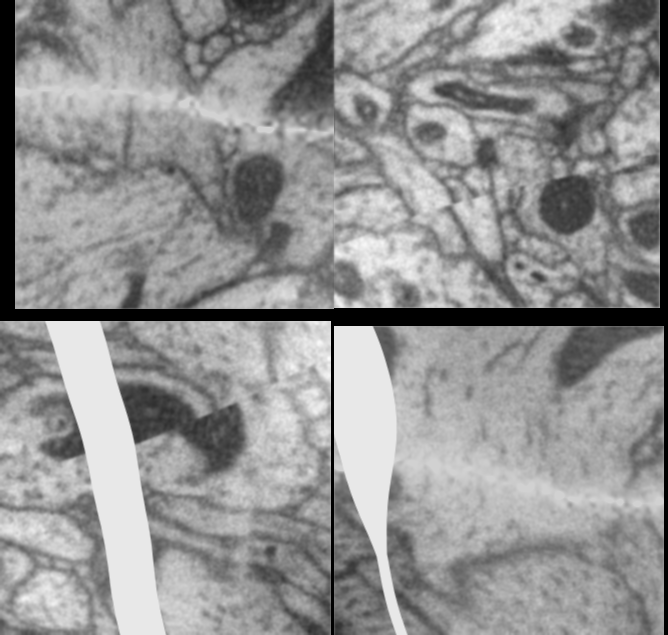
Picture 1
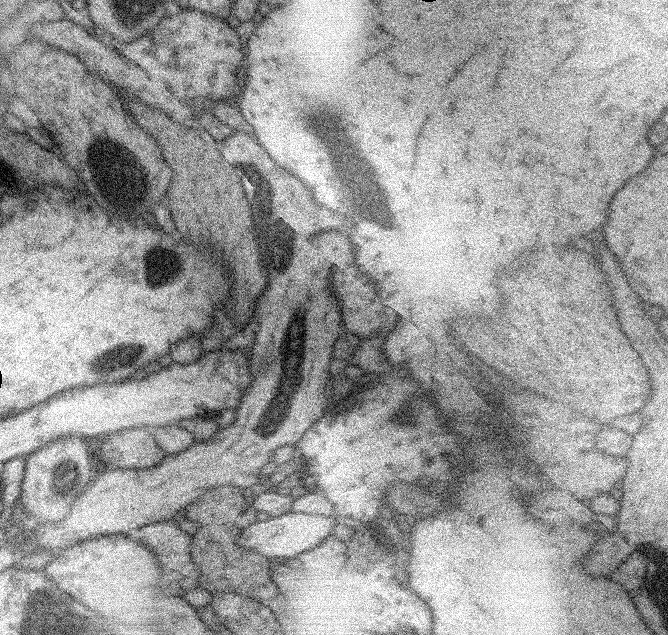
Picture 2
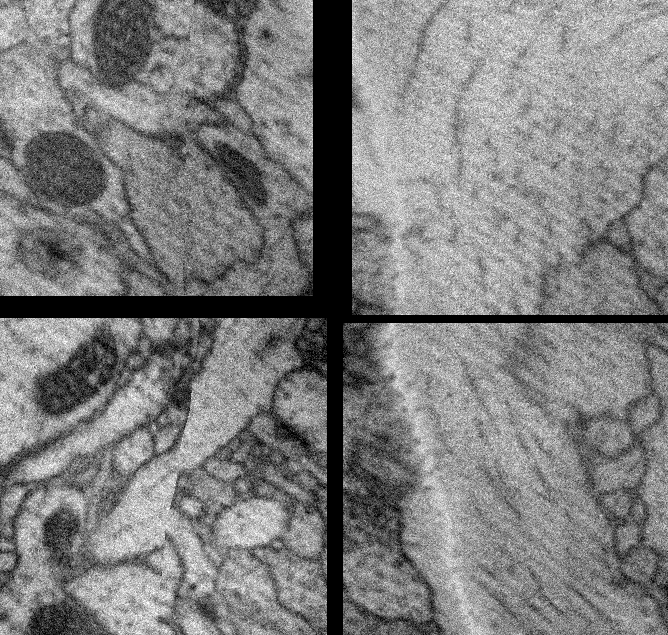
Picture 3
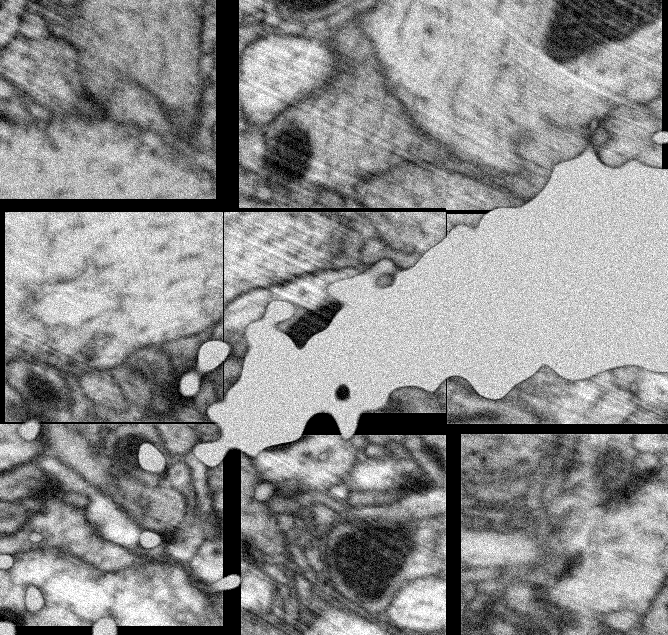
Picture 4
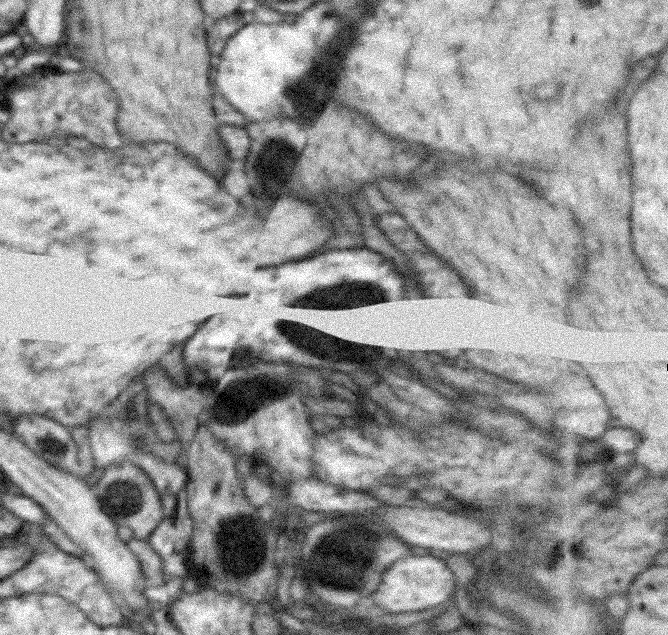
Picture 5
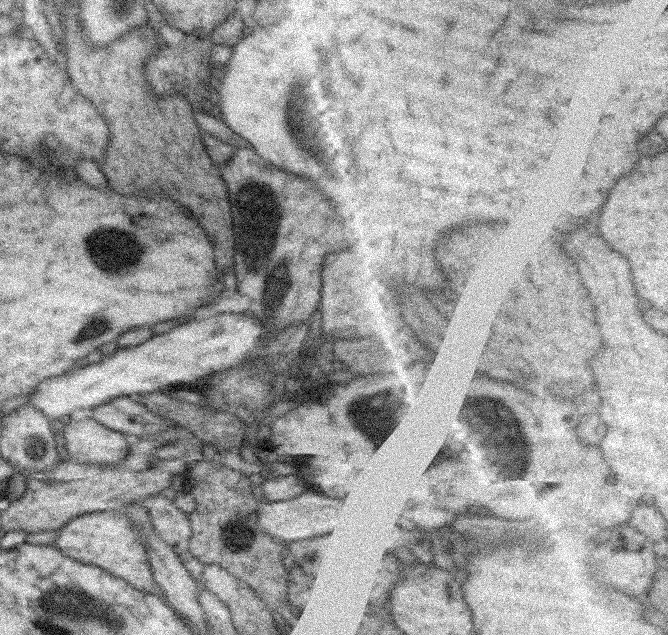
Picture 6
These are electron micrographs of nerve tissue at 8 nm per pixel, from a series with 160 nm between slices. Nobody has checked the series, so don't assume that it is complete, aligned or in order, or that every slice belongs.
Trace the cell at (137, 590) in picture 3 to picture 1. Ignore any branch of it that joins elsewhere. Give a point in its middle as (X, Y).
(378, 209)

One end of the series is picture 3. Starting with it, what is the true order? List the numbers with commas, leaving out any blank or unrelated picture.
3, 2, 6, 1, 5, 4

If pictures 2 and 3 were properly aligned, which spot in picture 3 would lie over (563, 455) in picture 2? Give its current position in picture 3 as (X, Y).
(569, 445)

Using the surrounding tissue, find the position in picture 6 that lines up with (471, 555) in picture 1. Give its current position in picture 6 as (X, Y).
(410, 206)

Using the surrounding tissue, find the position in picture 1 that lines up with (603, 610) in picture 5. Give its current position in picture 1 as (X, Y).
(279, 619)

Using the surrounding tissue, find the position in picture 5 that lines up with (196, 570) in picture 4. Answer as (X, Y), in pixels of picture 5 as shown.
(183, 607)

